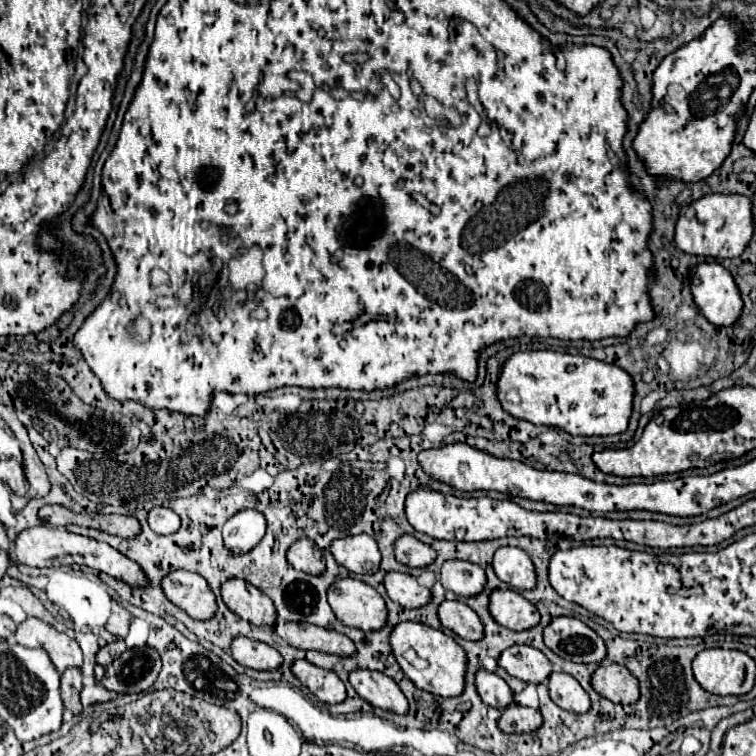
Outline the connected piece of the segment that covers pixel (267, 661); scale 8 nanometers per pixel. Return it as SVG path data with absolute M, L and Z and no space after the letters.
M247 637L233 639L231 655L239 665L251 667L257 671L273 671L273 669L279 669L283 663L283 657L275 647Z

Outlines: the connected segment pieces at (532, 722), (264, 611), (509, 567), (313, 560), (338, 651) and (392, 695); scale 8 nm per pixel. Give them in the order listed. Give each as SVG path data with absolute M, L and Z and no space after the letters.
M511 703L499 719L499 729L505 733L533 733L535 729L541 727L541 723L543 717L539 709Z
M229 579L223 583L221 593L227 607L251 625L273 627L279 621L271 599L243 579Z
M501 547L493 557L495 575L517 589L535 589L537 575L533 561L519 547Z
M299 539L297 543L293 543L287 551L287 561L303 573L311 573L311 575L321 575L325 571L325 563L323 563L323 555L319 551L317 555L317 547L311 539Z
M279 623L273 627L279 637L297 649L313 649L321 653L331 653L337 657L355 655L355 643L331 629L323 629L311 623Z
M357 669L357 671L351 671L349 681L357 691L357 695L369 705L397 713L397 715L405 715L409 711L409 703L405 695L401 693L399 685L391 677L379 671Z

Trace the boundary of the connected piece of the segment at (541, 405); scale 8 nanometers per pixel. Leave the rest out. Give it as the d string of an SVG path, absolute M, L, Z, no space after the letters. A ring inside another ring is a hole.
M557 351L515 353L501 369L497 397L507 413L533 425L563 429L571 435L617 435L627 431L633 411L633 377L617 365ZM509 391L517 391L521 401L507 401Z

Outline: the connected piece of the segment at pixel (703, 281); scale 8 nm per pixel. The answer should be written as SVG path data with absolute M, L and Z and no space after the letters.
M701 263L695 269L691 291L701 313L713 325L733 325L743 311L743 299L731 273L721 263Z

